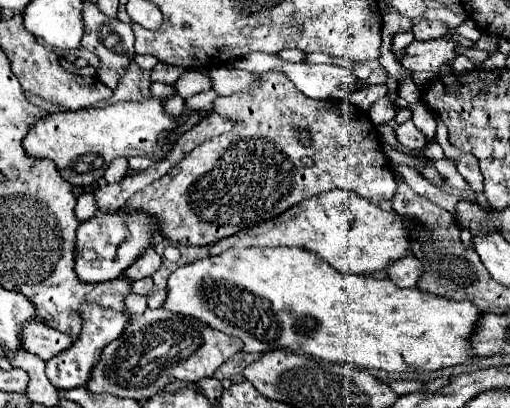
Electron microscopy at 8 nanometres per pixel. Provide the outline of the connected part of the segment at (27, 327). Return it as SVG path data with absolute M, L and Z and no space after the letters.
M27 321L21 329L21 345L27 353L37 355L43 361L49 361L63 349L67 349L75 337L67 337L55 329L49 329L47 325L41 325L37 321Z

